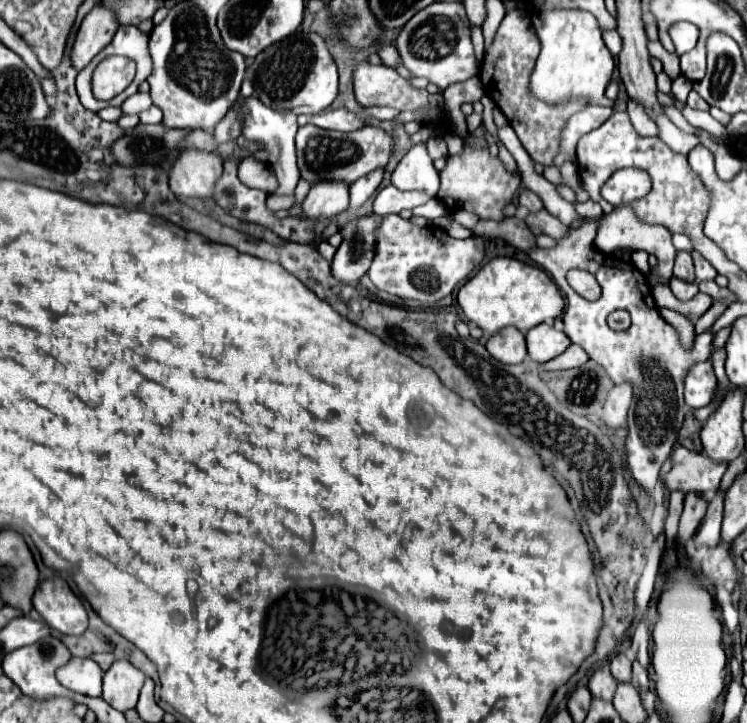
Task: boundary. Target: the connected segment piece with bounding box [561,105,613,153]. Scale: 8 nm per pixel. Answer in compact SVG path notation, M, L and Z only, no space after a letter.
M589 105L583 111L575 113L567 121L567 125L563 129L563 135L561 135L561 151L573 153L575 147L577 147L577 141L581 139L581 135L585 135L585 133L601 127L609 119L611 113L613 113L611 107L601 107L601 105Z

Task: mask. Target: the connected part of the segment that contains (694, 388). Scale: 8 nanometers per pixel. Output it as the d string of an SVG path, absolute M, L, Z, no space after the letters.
M703 361L691 367L685 379L685 403L691 409L699 409L711 403L717 387L717 377L713 373L711 361Z

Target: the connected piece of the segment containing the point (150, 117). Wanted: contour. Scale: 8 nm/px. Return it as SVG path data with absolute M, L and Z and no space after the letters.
M149 107L147 111L141 111L139 113L139 119L141 119L141 123L153 123L153 125L157 125L157 123L161 123L161 119L163 119L163 115L161 115L161 111L159 111L159 107Z

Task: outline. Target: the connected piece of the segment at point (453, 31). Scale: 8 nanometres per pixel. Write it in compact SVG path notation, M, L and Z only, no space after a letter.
M439 1L419 11L405 23L401 35L397 37L397 49L403 65L415 77L427 77L441 89L477 75L477 63L471 43L471 25L461 1Z

